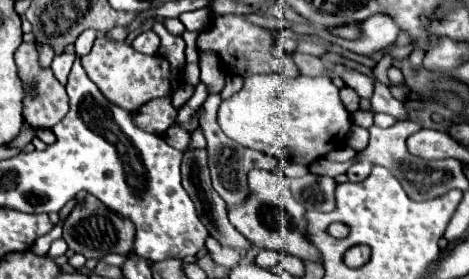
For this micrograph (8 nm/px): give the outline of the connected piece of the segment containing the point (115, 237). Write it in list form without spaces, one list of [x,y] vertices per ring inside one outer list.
[[[90,194],[76,204],[76,208],[66,218],[62,230],[64,230],[62,238],[68,244],[68,248],[74,250],[76,254],[82,254],[84,258],[102,258],[106,254],[126,256],[132,250],[134,224],[126,216],[106,208],[96,196],[90,196]]]

